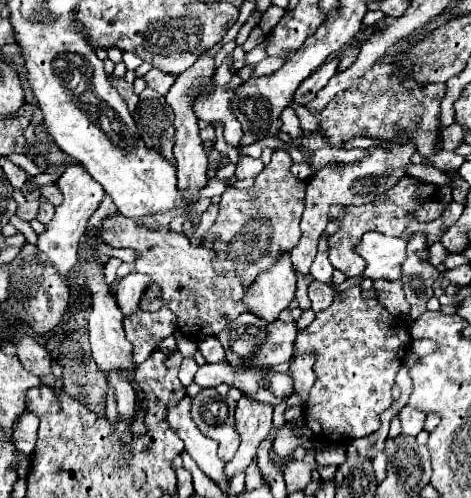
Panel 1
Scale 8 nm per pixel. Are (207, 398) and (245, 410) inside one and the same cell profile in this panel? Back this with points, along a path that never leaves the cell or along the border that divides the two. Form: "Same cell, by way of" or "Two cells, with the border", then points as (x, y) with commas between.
Two cells, with the border (225, 462), (231, 461), (235, 457), (236, 451), (239, 449), (240, 446), (240, 436), (239, 433), (236, 433), (234, 425), (236, 403)

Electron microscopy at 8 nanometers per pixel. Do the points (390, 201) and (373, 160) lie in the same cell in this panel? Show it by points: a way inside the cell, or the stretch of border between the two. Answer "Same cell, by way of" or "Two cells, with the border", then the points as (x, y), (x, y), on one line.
Two cells, with the border (370, 203), (375, 201), (379, 194), (384, 194), (386, 191), (393, 189), (393, 186), (396, 186), (396, 183), (402, 178)

